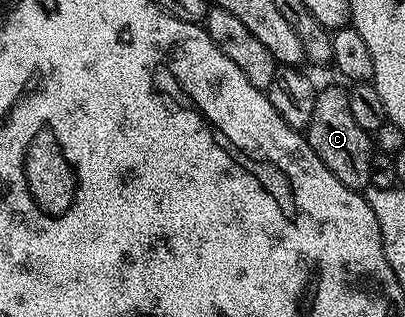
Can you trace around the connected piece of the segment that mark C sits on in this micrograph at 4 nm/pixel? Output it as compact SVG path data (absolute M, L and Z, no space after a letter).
M326 86L318 90L316 104L312 107L312 120L308 120L308 128L304 132L312 152L324 160L328 172L340 180L340 184L349 190L365 191L370 186L372 176L372 160L376 147L371 135L352 117L348 96L343 87Z

